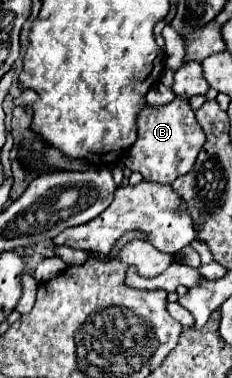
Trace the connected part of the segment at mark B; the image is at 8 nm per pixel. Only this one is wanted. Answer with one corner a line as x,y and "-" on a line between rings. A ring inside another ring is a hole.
176,97
172,103
162,107
144,107
144,111
138,117
138,139
124,153
122,163
130,171
142,173
144,181
172,183
174,179
186,175
192,169
202,145
204,133
196,123
194,111
190,109
190,101

